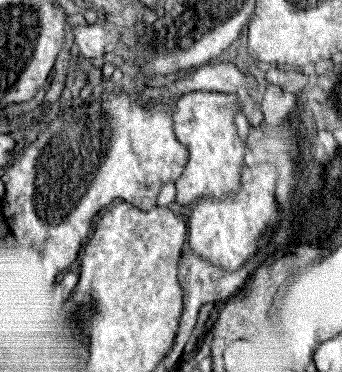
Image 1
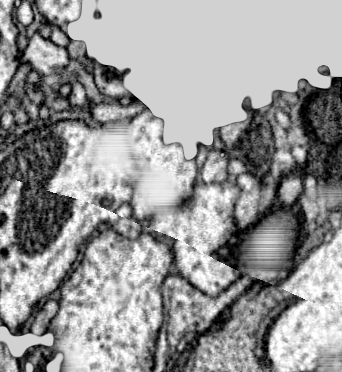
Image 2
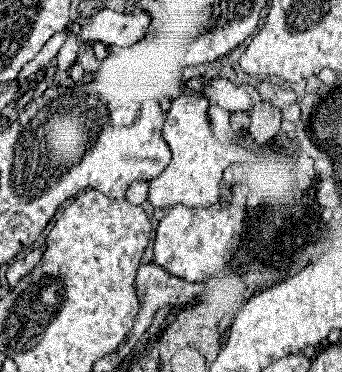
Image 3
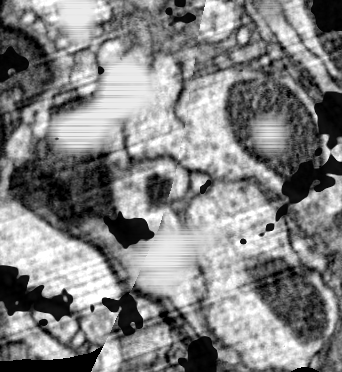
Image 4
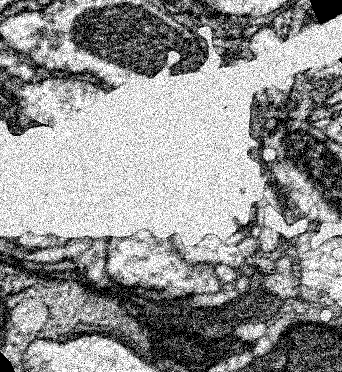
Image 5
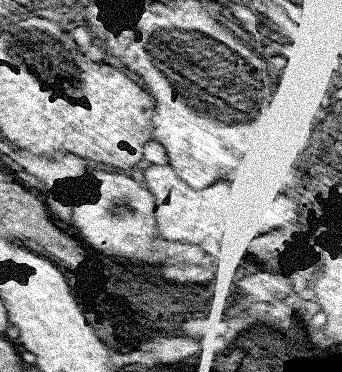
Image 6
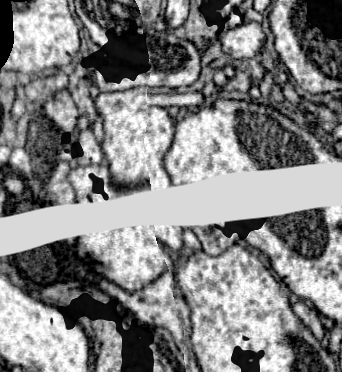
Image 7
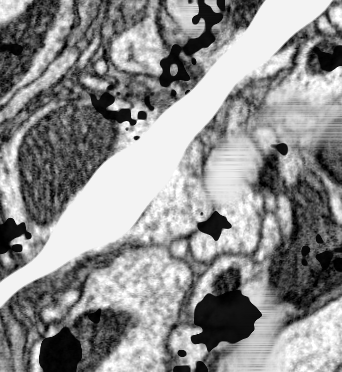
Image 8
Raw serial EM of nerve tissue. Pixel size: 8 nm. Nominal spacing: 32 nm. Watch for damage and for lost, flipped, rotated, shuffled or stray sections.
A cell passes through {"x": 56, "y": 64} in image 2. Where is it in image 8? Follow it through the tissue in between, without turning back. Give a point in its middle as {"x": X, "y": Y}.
{"x": 138, "y": 50}

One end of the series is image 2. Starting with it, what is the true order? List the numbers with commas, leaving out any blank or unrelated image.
2, 7, 1, 5, 3, 6, 4, 8

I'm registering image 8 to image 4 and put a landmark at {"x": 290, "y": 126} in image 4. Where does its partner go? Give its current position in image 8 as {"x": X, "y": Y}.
{"x": 46, "y": 148}

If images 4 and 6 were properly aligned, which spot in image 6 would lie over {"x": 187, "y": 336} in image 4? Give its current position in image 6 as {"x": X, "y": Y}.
{"x": 7, "y": 166}

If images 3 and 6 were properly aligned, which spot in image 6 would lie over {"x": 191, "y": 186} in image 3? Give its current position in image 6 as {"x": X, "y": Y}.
{"x": 175, "y": 210}

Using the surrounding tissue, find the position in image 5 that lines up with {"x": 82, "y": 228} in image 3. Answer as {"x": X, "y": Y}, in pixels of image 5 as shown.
{"x": 74, "y": 106}

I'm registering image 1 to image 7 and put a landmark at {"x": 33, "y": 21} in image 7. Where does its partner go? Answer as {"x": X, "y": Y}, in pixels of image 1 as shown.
{"x": 291, "y": 21}

